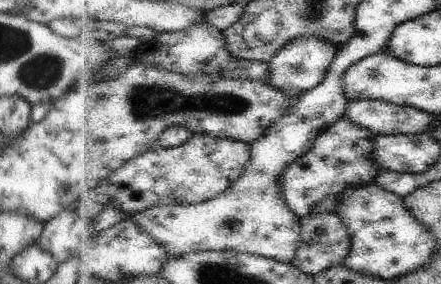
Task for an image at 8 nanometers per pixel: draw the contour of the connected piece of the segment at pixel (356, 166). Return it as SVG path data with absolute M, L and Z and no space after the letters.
M351 117L341 119L339 123L323 131L318 136L314 149L283 173L283 195L293 211L301 218L338 214L351 187L377 184L383 167L379 165L379 159L375 159L375 139L377 135L374 131L353 123Z

